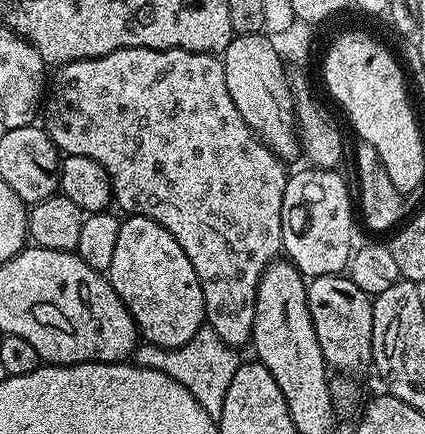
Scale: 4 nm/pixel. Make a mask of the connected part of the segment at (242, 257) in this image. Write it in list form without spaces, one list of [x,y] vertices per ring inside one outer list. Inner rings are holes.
[[[125,48],[117,52],[109,52],[100,58],[86,58],[76,62],[68,62],[66,66],[58,67],[59,74],[49,86],[45,98],[47,106],[47,122],[45,129],[48,136],[55,142],[64,155],[89,156],[89,160],[97,160],[111,181],[111,197],[114,205],[124,215],[145,216],[149,220],[157,220],[161,228],[165,228],[185,248],[185,256],[189,256],[189,264],[193,264],[193,272],[197,272],[197,280],[201,280],[203,293],[203,316],[206,325],[225,344],[236,348],[245,347],[251,341],[253,316],[255,315],[255,297],[261,276],[272,262],[280,257],[283,249],[281,236],[281,200],[285,196],[285,184],[289,177],[284,159],[278,158],[267,145],[249,128],[237,112],[237,104],[233,104],[233,96],[229,96],[229,87],[225,84],[225,68],[222,61],[214,54],[189,52],[188,50],[154,50],[153,48]]]

